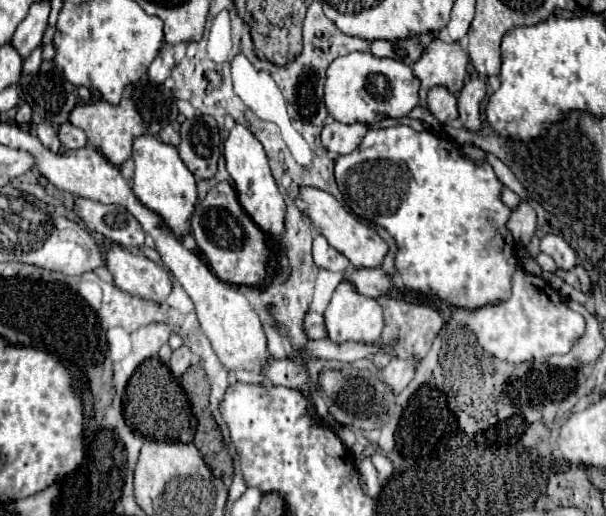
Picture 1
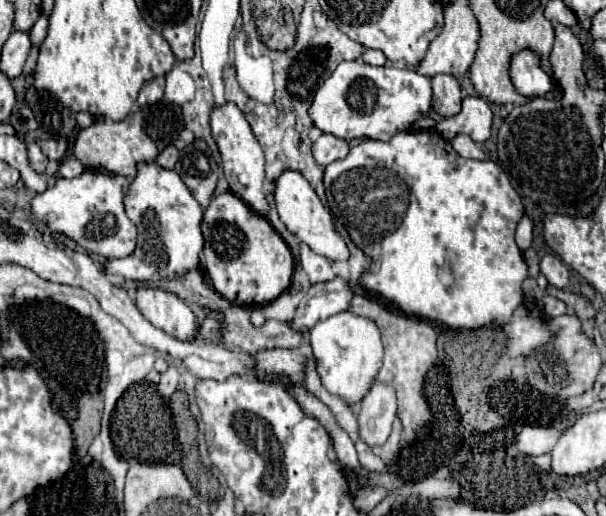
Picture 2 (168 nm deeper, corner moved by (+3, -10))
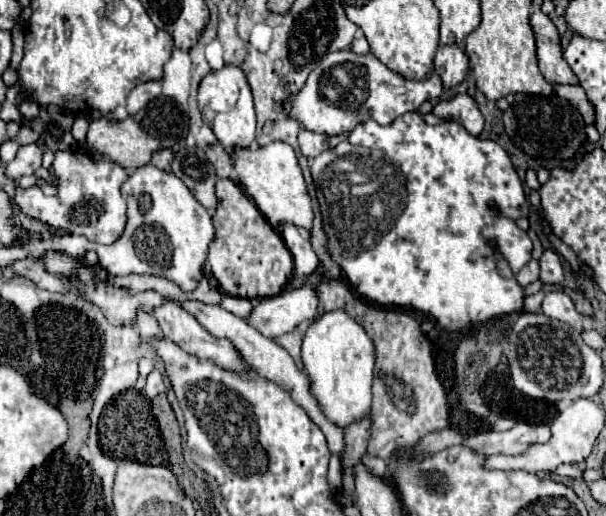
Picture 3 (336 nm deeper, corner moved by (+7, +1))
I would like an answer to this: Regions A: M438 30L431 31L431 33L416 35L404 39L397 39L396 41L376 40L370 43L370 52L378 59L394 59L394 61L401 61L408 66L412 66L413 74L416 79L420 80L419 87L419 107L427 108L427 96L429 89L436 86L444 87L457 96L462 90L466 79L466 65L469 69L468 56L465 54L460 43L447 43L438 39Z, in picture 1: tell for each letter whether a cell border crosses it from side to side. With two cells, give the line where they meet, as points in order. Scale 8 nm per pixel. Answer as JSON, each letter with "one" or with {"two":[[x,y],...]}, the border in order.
{"A":{"two":[[437,38],[434,38],[423,49],[413,66]]}}

